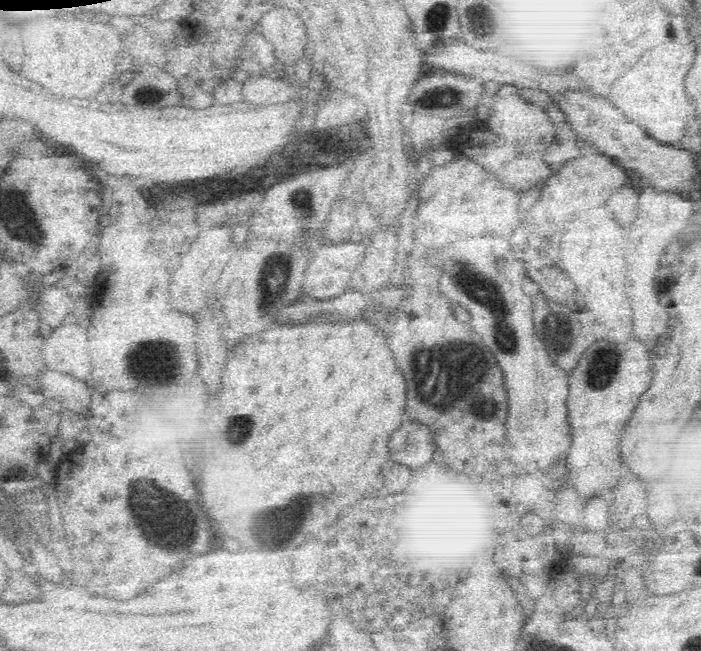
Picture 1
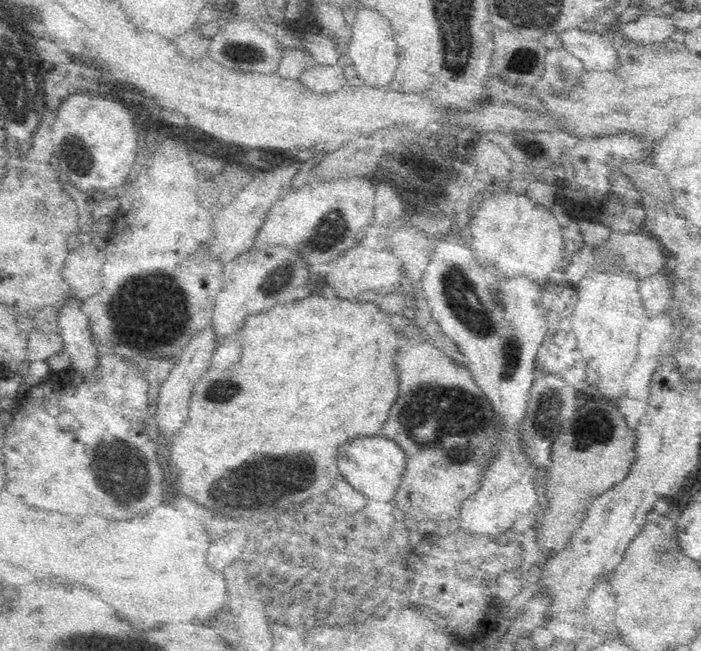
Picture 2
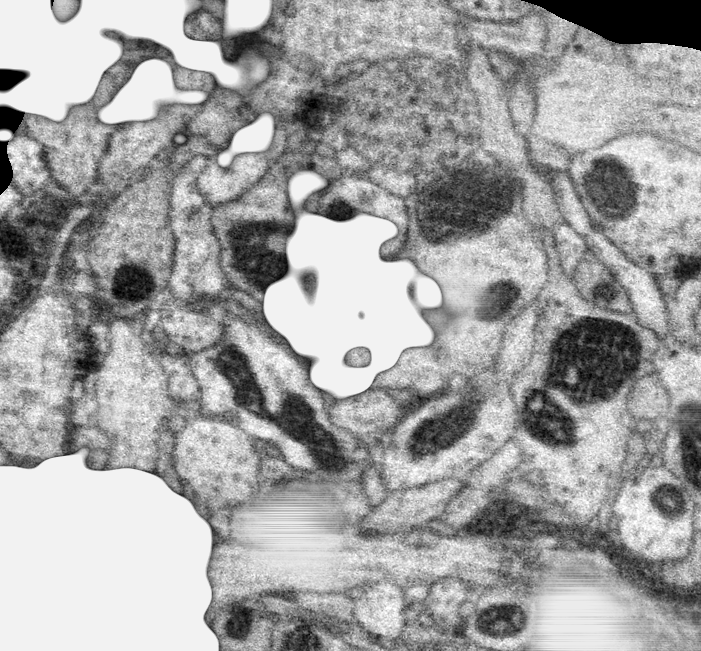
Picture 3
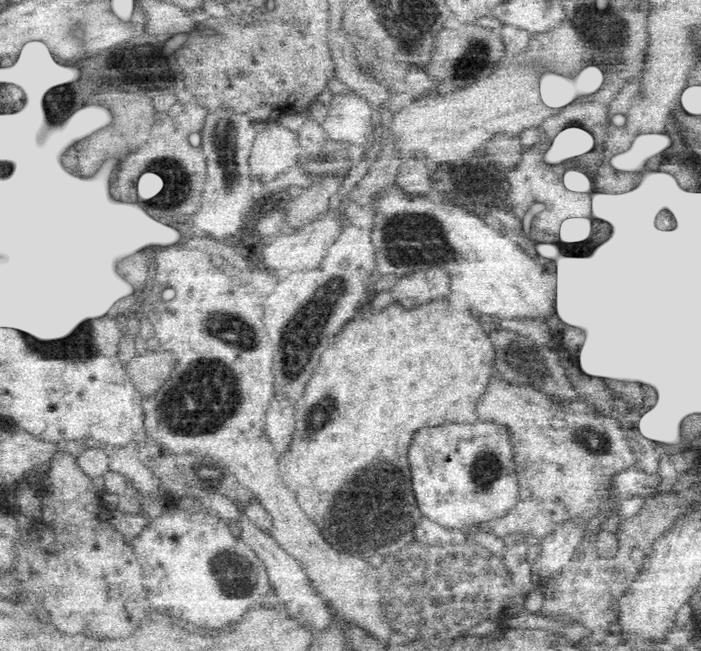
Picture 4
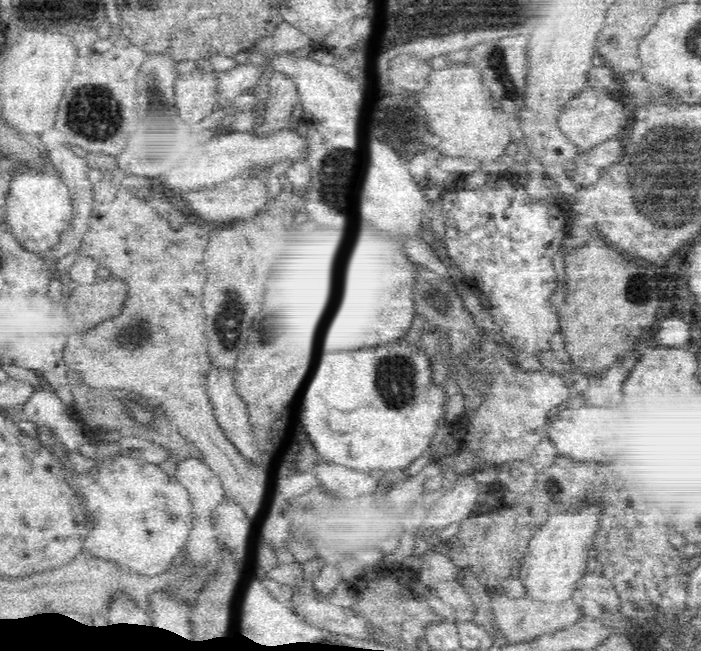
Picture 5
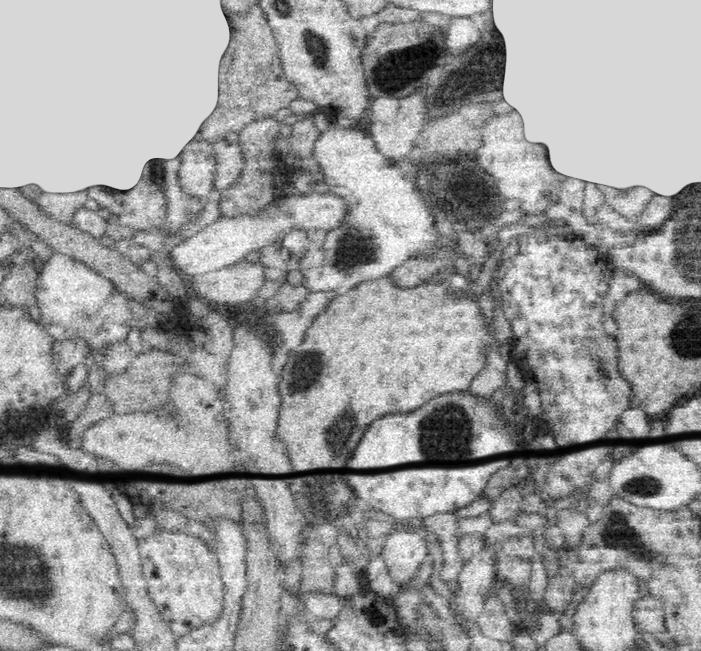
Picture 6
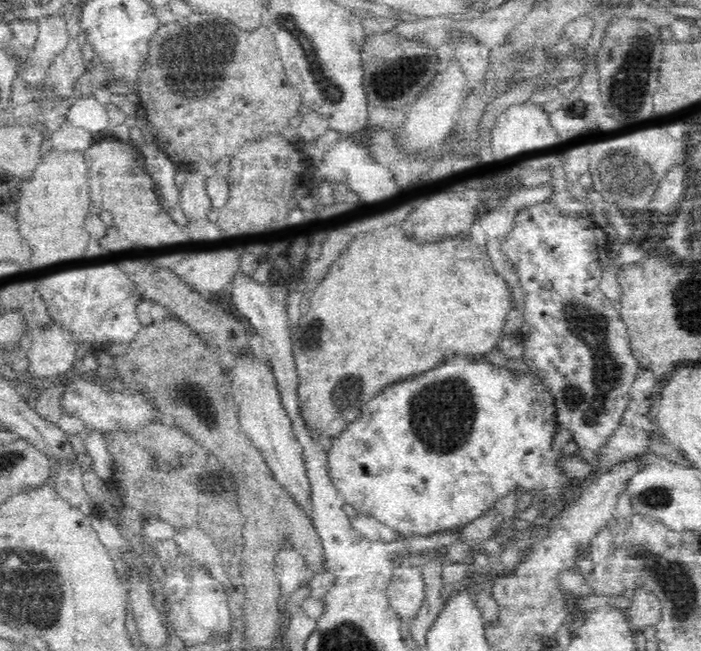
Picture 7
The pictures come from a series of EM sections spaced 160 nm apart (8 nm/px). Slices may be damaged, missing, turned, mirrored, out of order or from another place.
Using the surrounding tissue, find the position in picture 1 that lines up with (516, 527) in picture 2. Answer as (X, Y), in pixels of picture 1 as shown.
(569, 467)

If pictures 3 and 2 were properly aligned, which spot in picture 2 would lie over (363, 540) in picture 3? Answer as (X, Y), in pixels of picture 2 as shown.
(387, 147)

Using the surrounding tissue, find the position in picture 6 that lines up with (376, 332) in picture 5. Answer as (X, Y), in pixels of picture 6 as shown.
(428, 394)

